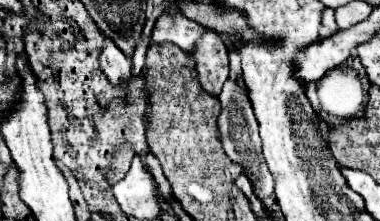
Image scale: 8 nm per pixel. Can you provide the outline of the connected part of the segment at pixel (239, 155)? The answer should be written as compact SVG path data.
M227 80L223 86L223 92L217 96L221 102L221 112L217 118L217 126L219 126L219 140L221 146L225 150L225 154L231 158L231 162L241 164L243 172L247 174L247 178L251 180L255 194L263 200L263 202L277 202L275 194L273 194L273 186L275 186L275 178L267 168L267 162L263 158L261 152L261 142L259 142L259 126L257 126L257 118L251 110L251 100L249 100L249 92L247 88L241 84L239 80Z

